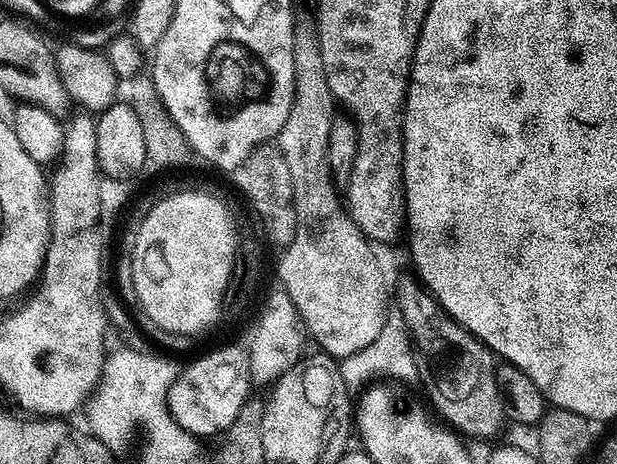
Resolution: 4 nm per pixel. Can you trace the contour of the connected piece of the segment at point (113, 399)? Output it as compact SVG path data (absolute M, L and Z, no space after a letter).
M117 347L117 352L109 351L104 361L104 370L100 375L100 382L86 405L86 413L92 428L91 435L109 446L116 446L123 436L128 436L138 424L156 424L165 419L168 413L168 391L178 375L178 364L167 360L164 356L152 356L151 351L138 353L135 350Z

